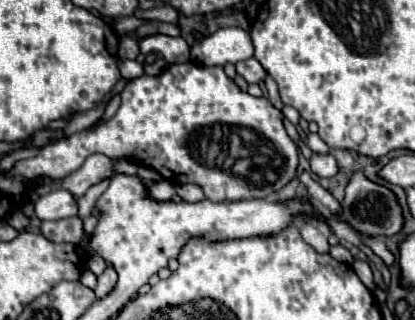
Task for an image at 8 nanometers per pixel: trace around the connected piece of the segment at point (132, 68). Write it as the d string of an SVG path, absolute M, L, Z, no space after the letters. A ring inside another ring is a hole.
M121 60L119 70L121 70L121 78L125 78L125 80L133 80L133 78L143 76L143 66L135 60Z

